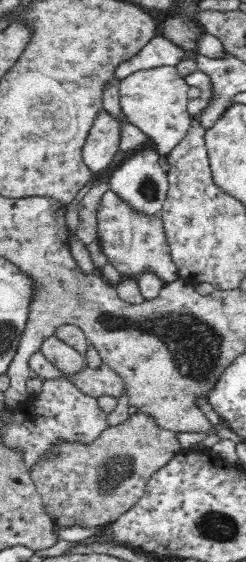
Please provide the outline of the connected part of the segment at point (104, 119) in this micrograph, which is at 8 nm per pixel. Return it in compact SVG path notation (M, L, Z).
M104 110L95 118L83 146L82 157L93 172L101 173L118 152L119 127L117 121Z

